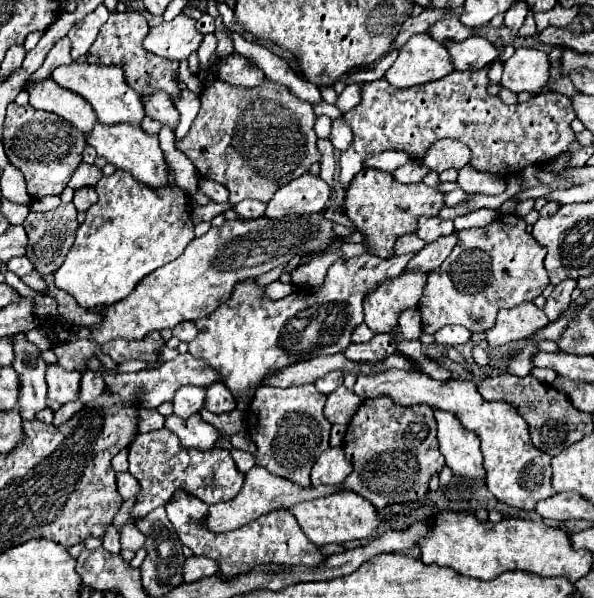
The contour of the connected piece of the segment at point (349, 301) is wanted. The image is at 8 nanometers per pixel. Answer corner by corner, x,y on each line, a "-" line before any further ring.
374,254
338,258
330,264
322,286
296,290
276,302
262,300
262,288
256,288
254,280
240,282
232,296
208,314
208,318
196,320
198,336
190,342
188,352
212,366
236,398
240,394
252,394
264,384
268,374
280,372
284,366
304,362
304,358
312,356
344,352
350,344
352,330
364,322
362,310
368,290
400,276
410,258
412,254
392,256
388,260

